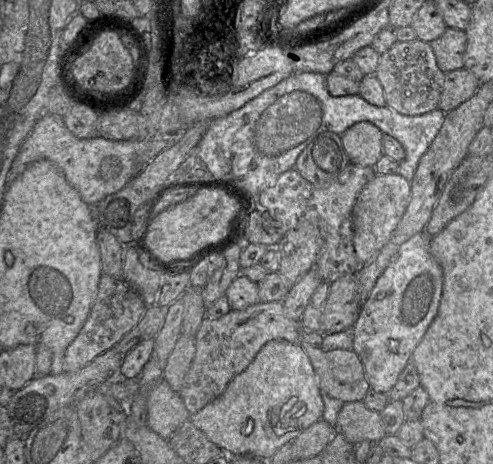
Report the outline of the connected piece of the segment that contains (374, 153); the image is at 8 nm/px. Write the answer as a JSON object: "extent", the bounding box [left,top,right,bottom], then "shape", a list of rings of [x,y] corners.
{"extent":[342,122,383,167],"shape":[[[371,122],[352,125],[342,135],[342,143],[350,164],[374,167],[383,155],[383,132]]]}

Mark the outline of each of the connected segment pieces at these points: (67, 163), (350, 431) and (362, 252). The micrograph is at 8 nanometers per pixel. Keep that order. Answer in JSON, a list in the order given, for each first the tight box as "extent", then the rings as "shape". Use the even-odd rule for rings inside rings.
[{"extent":[8,112,183,205],"shape":[[[45,112],[37,121],[30,134],[20,145],[18,153],[12,162],[8,172],[8,186],[19,177],[31,163],[38,160],[49,160],[62,170],[67,181],[79,192],[85,203],[88,205],[96,204],[126,186],[126,184],[138,175],[158,154],[175,144],[183,133],[176,132],[155,135],[151,138],[128,140],[110,140],[101,136],[78,138],[69,131],[62,118],[61,116],[54,116]]]},{"extent":[336,401,387,445],"shape":[[[363,401],[343,404],[337,416],[336,430],[353,445],[363,440],[378,442],[387,435],[380,413],[368,409]]]},{"extent":[352,174,411,264],"shape":[[[377,174],[358,194],[352,211],[353,245],[362,264],[370,259],[387,242],[401,221],[411,197],[411,183],[400,174]]]}]

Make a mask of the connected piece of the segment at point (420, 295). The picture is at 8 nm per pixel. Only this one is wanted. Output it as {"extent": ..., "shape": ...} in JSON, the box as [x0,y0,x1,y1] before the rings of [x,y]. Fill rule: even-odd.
{"extent":[352,231,443,394],"shape":[[[423,231],[400,246],[397,255],[379,276],[368,299],[362,304],[359,317],[352,328],[352,349],[360,357],[370,387],[375,391],[386,394],[390,392],[438,312],[443,291],[443,271],[430,251],[431,238]]]}

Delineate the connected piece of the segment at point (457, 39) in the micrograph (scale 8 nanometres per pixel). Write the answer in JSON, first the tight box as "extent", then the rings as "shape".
{"extent":[429,27,467,73],"shape":[[[447,27],[439,38],[429,44],[441,71],[448,73],[464,68],[464,54],[467,46],[465,31]]]}

